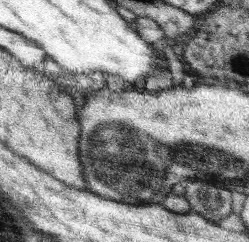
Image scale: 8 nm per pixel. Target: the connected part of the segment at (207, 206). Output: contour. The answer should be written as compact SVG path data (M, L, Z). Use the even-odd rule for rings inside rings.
M192 181L186 185L184 193L191 210L217 224L232 214L231 192L202 181Z

